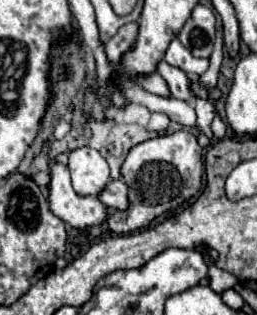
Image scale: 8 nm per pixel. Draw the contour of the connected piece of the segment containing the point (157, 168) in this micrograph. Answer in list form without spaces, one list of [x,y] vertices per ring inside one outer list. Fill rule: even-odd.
[[[177,131],[173,135],[159,135],[135,145],[121,165],[121,179],[129,187],[129,209],[125,211],[125,223],[119,225],[117,215],[107,219],[109,231],[123,235],[151,225],[157,217],[179,209],[201,189],[203,179],[203,149],[195,135],[189,131]]]

